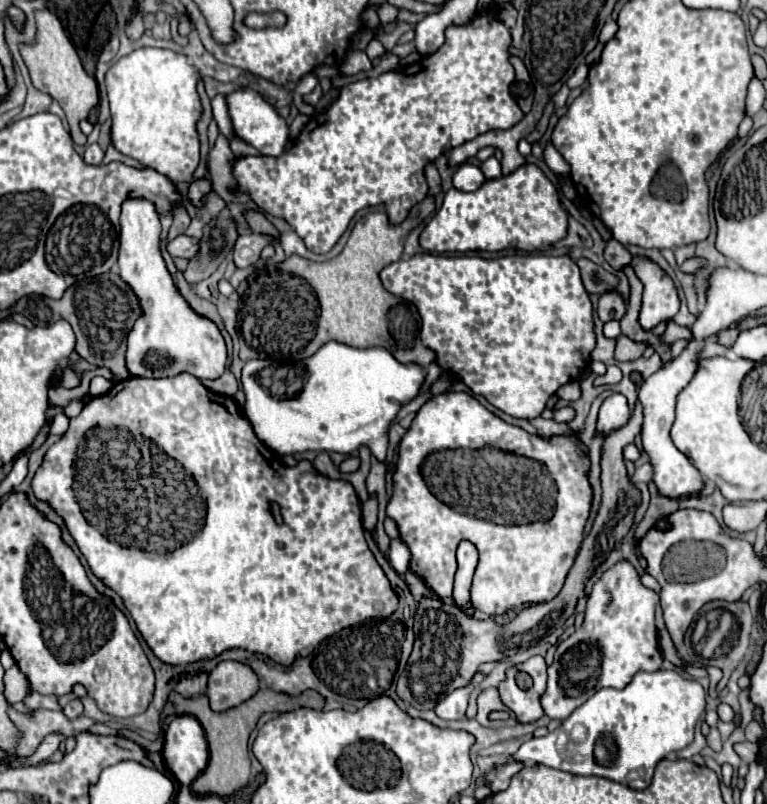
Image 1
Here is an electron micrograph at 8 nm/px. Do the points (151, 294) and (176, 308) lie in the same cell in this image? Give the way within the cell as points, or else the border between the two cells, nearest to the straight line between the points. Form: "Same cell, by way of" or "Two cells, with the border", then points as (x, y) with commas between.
Same cell, by way of (164, 304)

